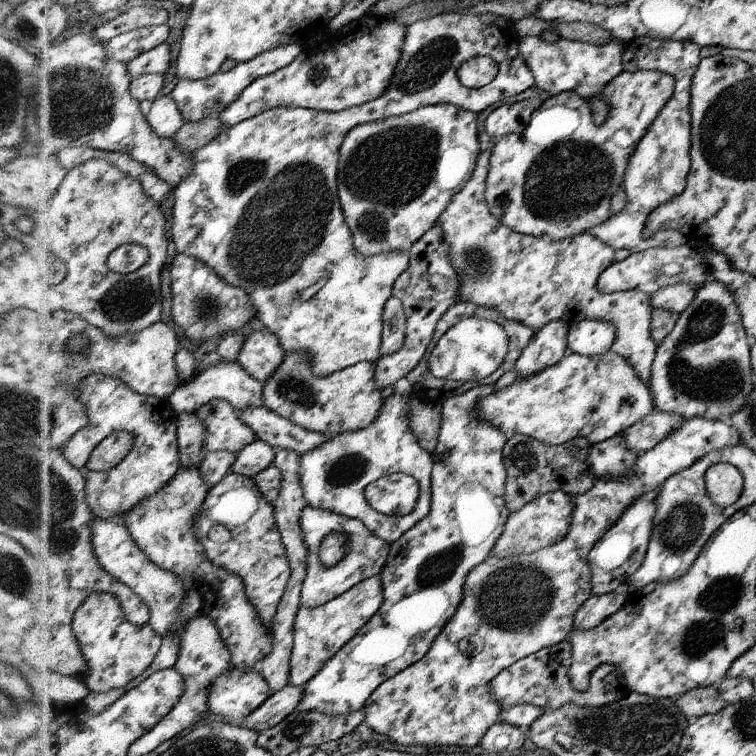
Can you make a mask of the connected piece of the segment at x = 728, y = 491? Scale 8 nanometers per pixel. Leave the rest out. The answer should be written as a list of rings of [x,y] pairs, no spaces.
[[[728,463],[715,464],[707,471],[707,493],[718,508],[732,506],[742,495],[743,476]]]

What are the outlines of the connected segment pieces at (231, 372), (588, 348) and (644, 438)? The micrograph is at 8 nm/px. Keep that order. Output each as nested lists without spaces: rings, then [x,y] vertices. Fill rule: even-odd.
[[[224,359],[214,365],[208,365],[198,374],[194,382],[186,385],[181,384],[169,401],[178,415],[184,412],[197,412],[199,408],[220,398],[230,400],[238,410],[245,411],[248,408],[266,406],[264,390],[266,390],[265,382],[252,376],[239,362]]]
[[[582,320],[570,325],[567,350],[584,356],[601,355],[610,350],[615,339],[614,324],[606,320]]]
[[[655,409],[638,423],[632,424],[622,433],[622,442],[628,450],[643,453],[652,450],[656,444],[666,440],[668,436],[684,424],[684,418],[675,412]]]

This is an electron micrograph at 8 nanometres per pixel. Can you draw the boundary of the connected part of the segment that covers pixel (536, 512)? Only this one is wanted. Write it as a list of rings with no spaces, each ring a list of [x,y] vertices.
[[[562,491],[548,492],[536,500],[532,500],[519,511],[509,513],[510,518],[503,528],[503,534],[493,548],[498,558],[509,558],[518,554],[532,554],[541,548],[556,544],[568,536],[568,528],[575,514],[574,497]]]

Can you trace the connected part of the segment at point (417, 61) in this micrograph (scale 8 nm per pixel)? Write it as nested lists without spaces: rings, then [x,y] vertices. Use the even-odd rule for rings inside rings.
[[[440,13],[407,26],[407,39],[404,40],[399,67],[392,76],[392,84],[386,88],[386,92],[380,98],[338,112],[314,111],[306,108],[304,112],[316,114],[314,116],[316,130],[334,124],[336,132],[342,136],[364,123],[404,115],[420,107],[434,104],[454,104],[470,112],[482,112],[504,98],[516,96],[535,85],[532,72],[528,68],[508,66],[510,60],[516,58],[518,58],[518,32],[514,28],[514,22],[510,24],[504,18],[496,20],[496,15],[491,13],[485,15]],[[476,56],[490,57],[497,64],[497,74],[490,84],[474,89],[468,88],[459,79],[459,68]]]

